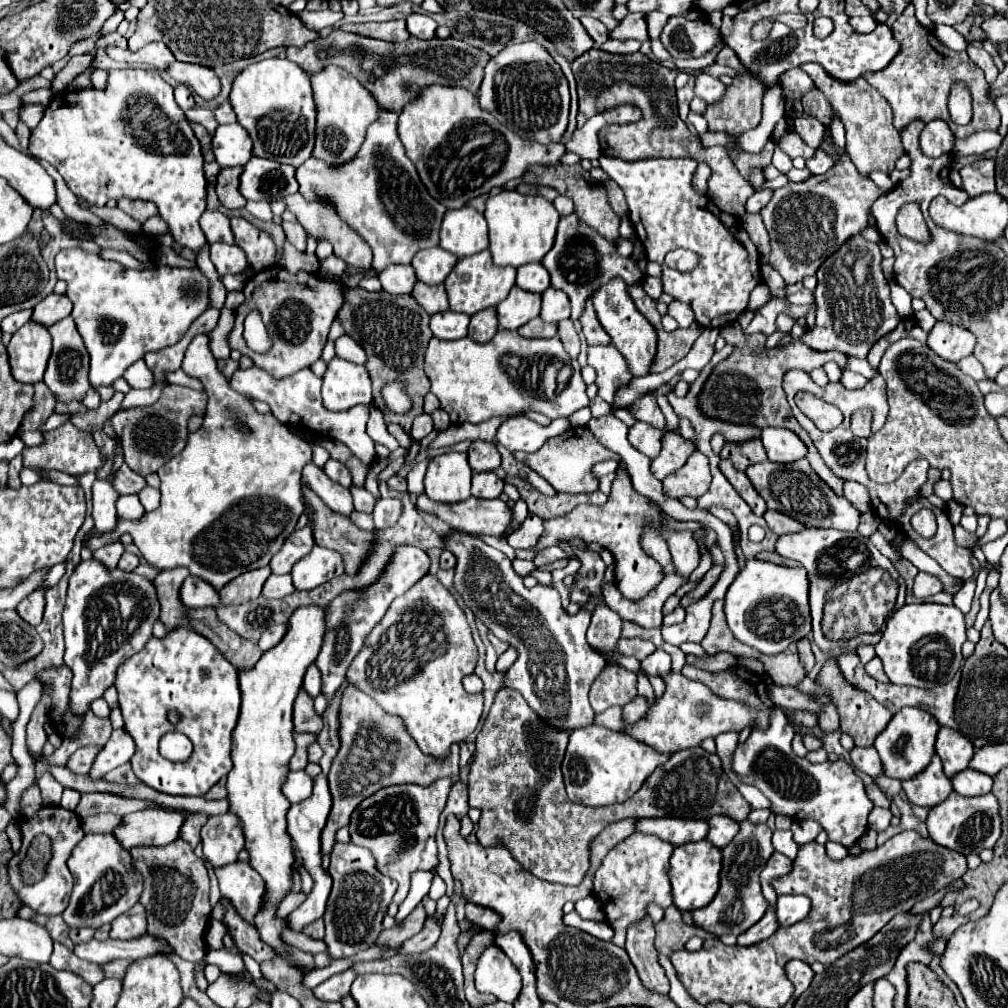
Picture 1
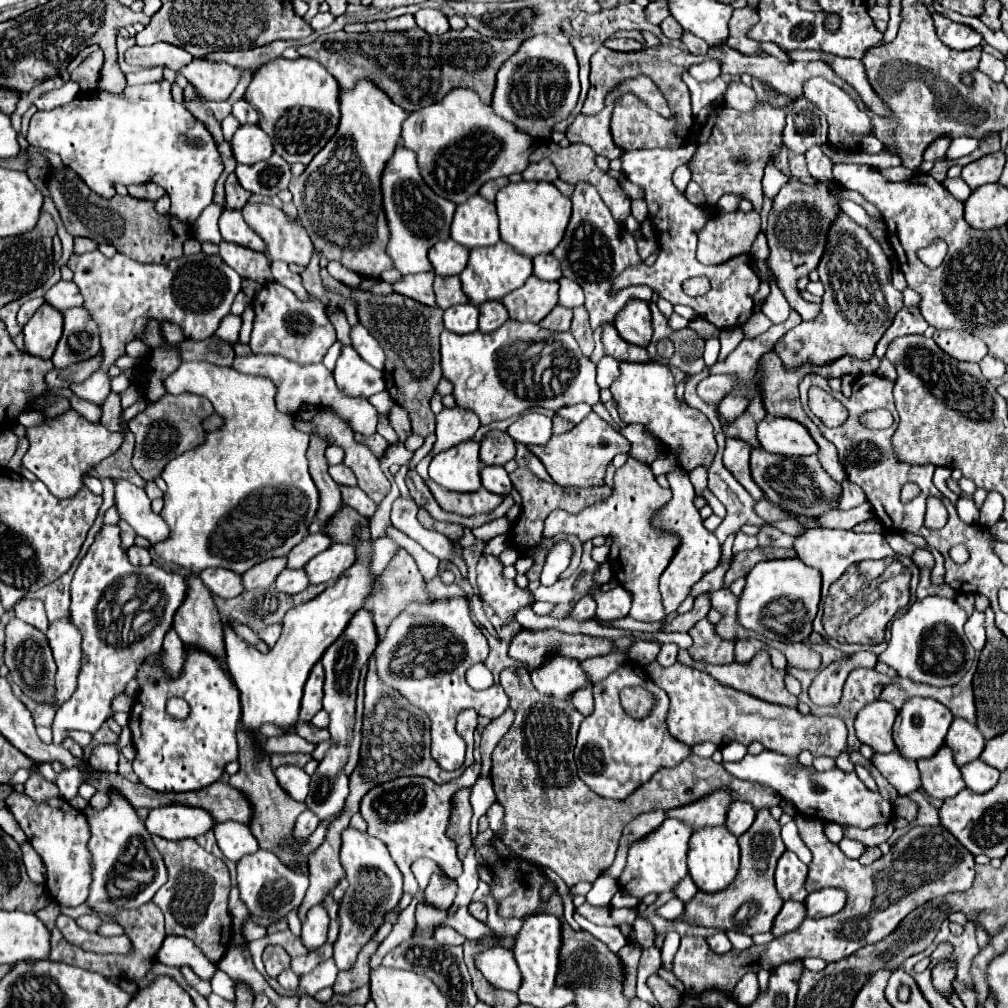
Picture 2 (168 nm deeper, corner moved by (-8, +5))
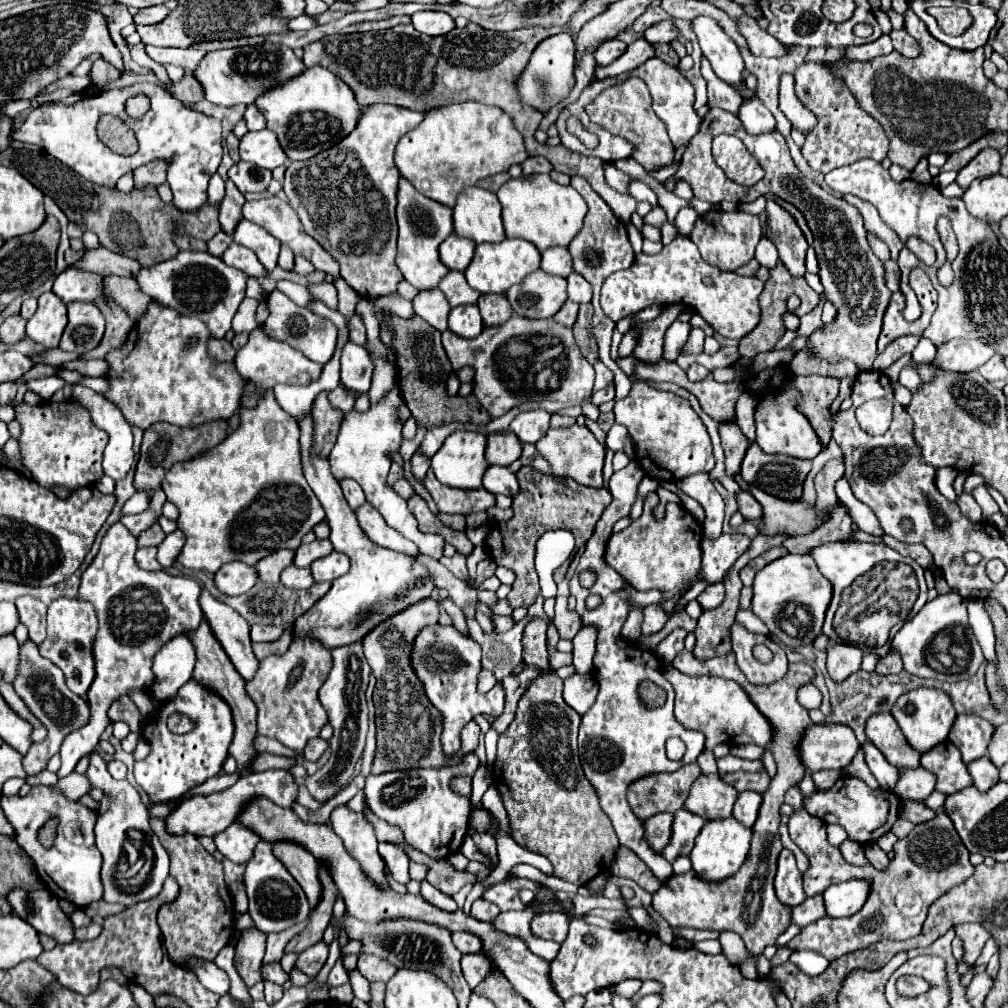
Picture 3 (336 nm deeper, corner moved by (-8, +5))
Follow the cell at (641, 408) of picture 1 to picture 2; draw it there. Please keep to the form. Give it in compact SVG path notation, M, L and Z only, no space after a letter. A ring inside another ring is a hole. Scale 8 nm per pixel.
M621 362L621 380L611 388L613 400L617 402L619 418L625 424L643 424L645 432L659 440L669 454L677 456L683 472L691 472L699 466L709 468L717 452L717 442L711 422L695 408L677 400L675 382L669 366L653 364L625 364Z

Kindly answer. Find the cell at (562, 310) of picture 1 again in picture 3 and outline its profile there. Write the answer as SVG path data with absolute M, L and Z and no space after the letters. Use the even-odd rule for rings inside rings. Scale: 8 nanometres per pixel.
M571 272L567 276L567 296L571 302L583 304L583 302L591 302L591 286L589 282L585 282L585 278L581 274Z

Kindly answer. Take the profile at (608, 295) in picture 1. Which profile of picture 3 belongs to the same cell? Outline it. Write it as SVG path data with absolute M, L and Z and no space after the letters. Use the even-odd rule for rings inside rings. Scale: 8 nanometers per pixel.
M681 304L667 306L663 314L649 322L635 322L631 326L633 332L637 332L637 348L633 350L633 356L641 362L657 362L663 356L663 336L665 330L671 326L671 322L685 310Z

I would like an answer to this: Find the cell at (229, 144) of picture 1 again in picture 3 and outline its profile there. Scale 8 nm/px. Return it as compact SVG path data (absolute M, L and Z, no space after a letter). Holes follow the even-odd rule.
M271 130L247 132L241 138L239 154L241 154L241 160L257 164L261 168L269 168L269 170L287 162L287 156L285 156L283 148L279 146L275 132L271 132Z

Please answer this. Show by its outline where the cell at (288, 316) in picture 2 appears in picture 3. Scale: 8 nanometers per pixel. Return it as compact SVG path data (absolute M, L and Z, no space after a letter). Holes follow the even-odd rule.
M273 290L267 296L267 306L269 306L269 318L265 320L263 328L265 328L265 332L269 332L269 336L273 336L273 340L285 340L289 346L297 348L301 354L305 354L309 360L313 360L317 364L325 364L333 356L335 342L337 342L335 324L311 314L307 308L297 306L291 298L287 298L279 290Z

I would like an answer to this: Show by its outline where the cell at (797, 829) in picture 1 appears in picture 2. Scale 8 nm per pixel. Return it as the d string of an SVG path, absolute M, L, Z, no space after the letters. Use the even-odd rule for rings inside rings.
M879 824L869 830L859 830L859 828L845 828L845 836L863 842L865 846L879 846L881 842L887 842L889 836L893 834L893 824Z

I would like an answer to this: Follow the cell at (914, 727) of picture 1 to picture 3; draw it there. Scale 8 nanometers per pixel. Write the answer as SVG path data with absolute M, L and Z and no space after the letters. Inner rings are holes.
M917 688L917 690L903 694L893 704L891 714L897 720L907 744L921 754L929 752L933 746L945 742L945 738L947 738L947 734L955 722L955 710L953 710L951 698L945 692L933 690L933 688Z

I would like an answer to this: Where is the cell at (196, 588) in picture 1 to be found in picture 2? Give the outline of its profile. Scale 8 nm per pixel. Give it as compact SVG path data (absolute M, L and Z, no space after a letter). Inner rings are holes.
M207 568L199 574L199 578L205 582L211 594L217 594L221 598L233 598L245 590L241 574L235 574L225 568Z

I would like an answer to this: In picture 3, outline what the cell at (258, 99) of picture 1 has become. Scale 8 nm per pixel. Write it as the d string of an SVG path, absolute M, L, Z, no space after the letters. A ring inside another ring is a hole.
M307 68L289 84L277 84L265 96L255 100L255 106L267 120L267 128L277 134L281 148L289 160L309 160L315 154L335 146L357 124L359 104L351 88L327 68Z

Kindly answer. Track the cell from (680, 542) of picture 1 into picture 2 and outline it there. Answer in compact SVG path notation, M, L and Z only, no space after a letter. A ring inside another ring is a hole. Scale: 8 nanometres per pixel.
M629 456L627 464L615 472L613 494L607 500L601 500L579 514L569 514L561 510L553 510L545 520L545 538L553 534L575 534L581 542L591 540L595 536L613 538L609 562L615 572L615 578L623 588L633 594L633 606L629 616L641 622L659 622L665 619L665 612L659 592L659 576L675 556L679 548L679 538L673 532L665 532L653 526L653 516L659 508L663 508L671 500L671 490L661 488L651 472L651 468L643 462L637 462Z

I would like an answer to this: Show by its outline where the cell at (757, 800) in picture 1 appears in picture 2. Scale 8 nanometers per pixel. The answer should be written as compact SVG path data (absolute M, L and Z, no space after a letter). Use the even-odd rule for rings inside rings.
M729 742L727 746L723 746L723 760L727 762L739 762L745 754L747 754L747 746L739 744L739 742Z

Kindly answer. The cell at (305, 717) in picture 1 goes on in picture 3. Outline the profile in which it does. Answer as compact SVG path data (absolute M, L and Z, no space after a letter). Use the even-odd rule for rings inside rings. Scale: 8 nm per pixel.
M317 738L317 740L309 740L309 744L305 746L305 752L303 752L303 756L307 758L307 760L317 760L325 750L327 750L327 742L323 740L323 738Z

